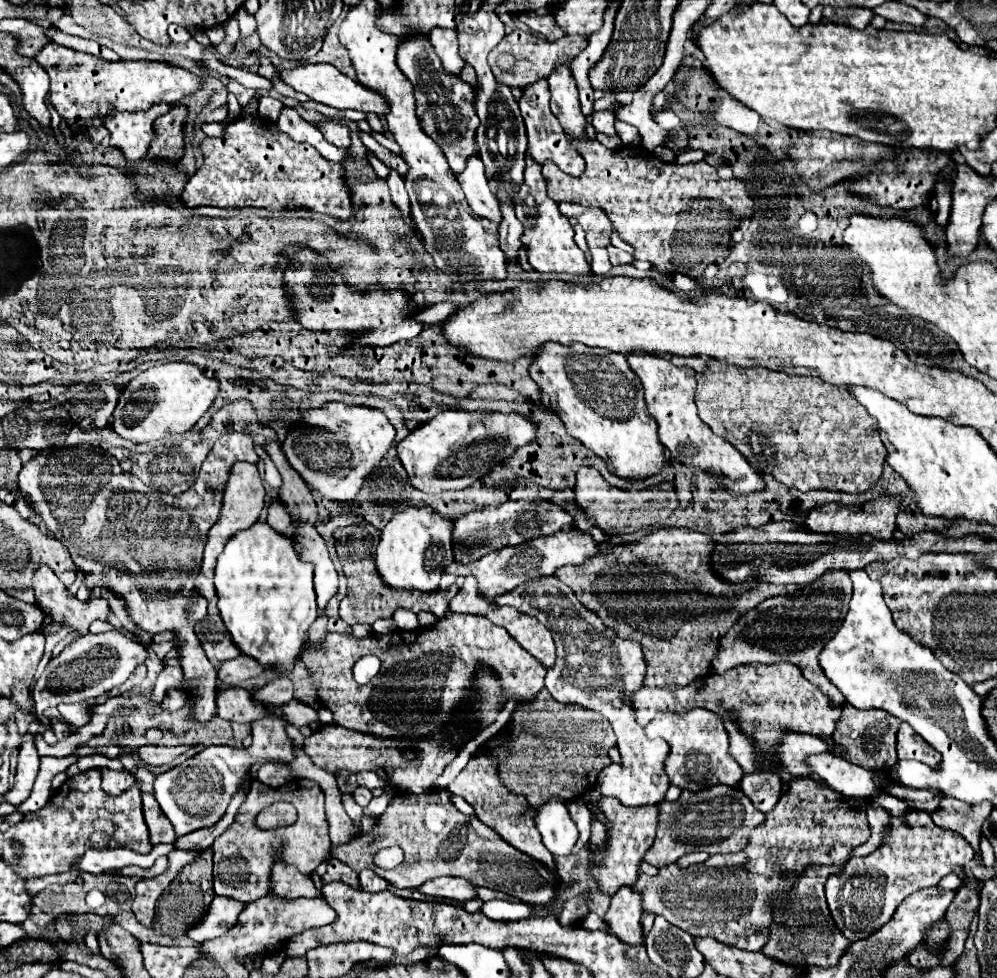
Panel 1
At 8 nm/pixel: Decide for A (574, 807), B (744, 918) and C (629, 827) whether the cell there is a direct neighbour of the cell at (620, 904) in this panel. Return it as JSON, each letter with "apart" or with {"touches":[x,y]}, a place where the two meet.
{"A":"apart","B":{"touches":[640,898]},"C":{"touches":[620,888]}}

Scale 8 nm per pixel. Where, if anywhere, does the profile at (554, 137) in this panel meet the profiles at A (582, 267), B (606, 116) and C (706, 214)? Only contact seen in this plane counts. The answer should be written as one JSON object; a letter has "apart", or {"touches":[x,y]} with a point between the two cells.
{"A":{"touches":[534,160]},"B":"apart","C":{"touches":[566,172]}}

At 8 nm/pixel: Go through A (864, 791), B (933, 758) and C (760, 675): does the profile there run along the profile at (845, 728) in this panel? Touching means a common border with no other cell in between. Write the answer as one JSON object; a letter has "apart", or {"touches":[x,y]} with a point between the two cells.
{"A":{"touches":[850,762]},"B":{"touches":[895,742]},"C":{"touches":[839,721]}}

